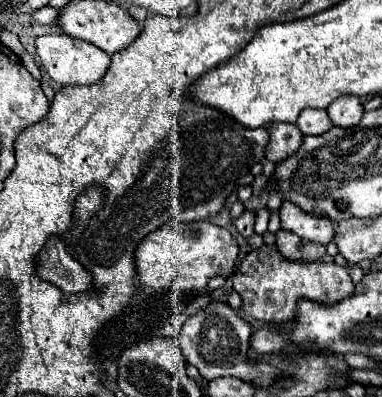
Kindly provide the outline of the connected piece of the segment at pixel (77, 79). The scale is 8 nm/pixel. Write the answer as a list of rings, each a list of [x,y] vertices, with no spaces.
[[[47,34],[47,36],[39,36],[35,40],[35,48],[37,48],[37,56],[41,60],[41,66],[45,68],[45,72],[59,84],[67,86],[91,86],[95,82],[99,82],[105,72],[109,70],[109,54],[103,52],[101,48],[79,40],[79,38],[71,38],[67,34]]]

